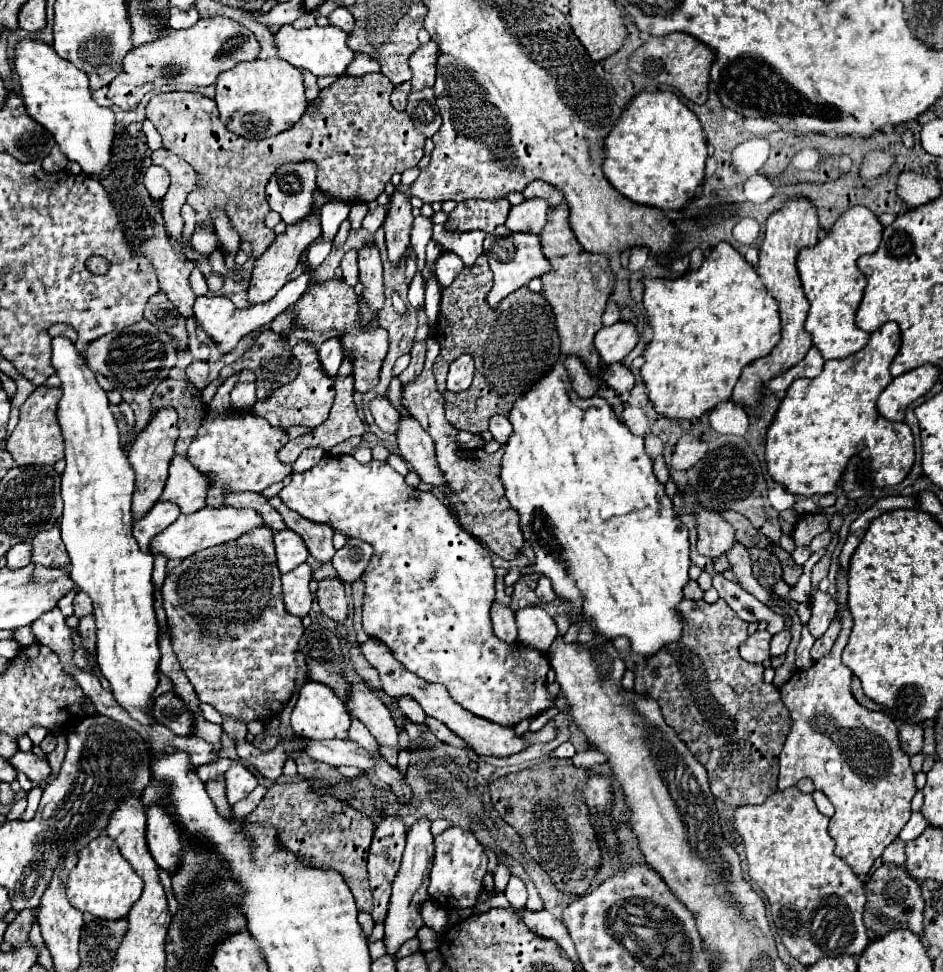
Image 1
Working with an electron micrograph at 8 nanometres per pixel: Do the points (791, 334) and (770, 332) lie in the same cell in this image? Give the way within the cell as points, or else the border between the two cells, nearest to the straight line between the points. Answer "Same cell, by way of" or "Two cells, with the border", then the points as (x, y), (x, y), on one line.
Two cells, with the border (740, 378), (748, 364), (768, 356), (781, 340), (781, 318), (777, 302), (773, 299), (772, 295), (769, 295), (761, 279)

